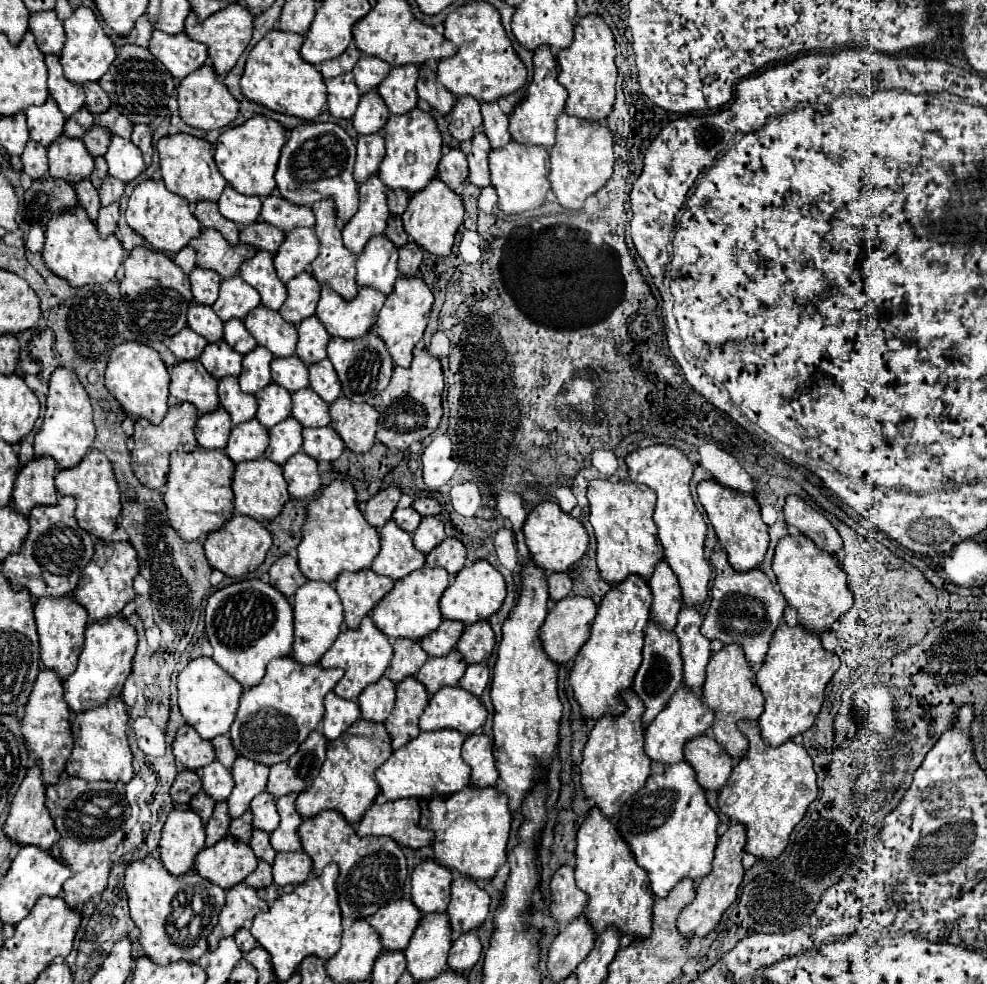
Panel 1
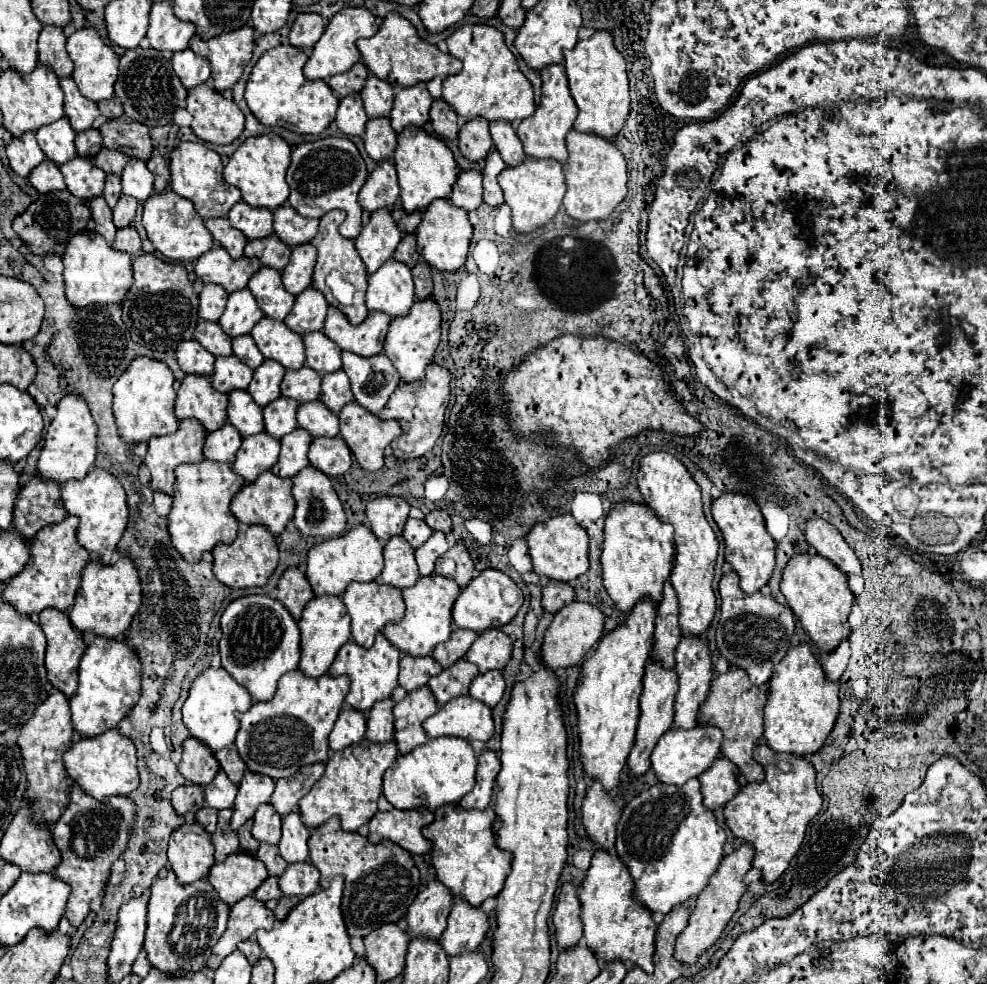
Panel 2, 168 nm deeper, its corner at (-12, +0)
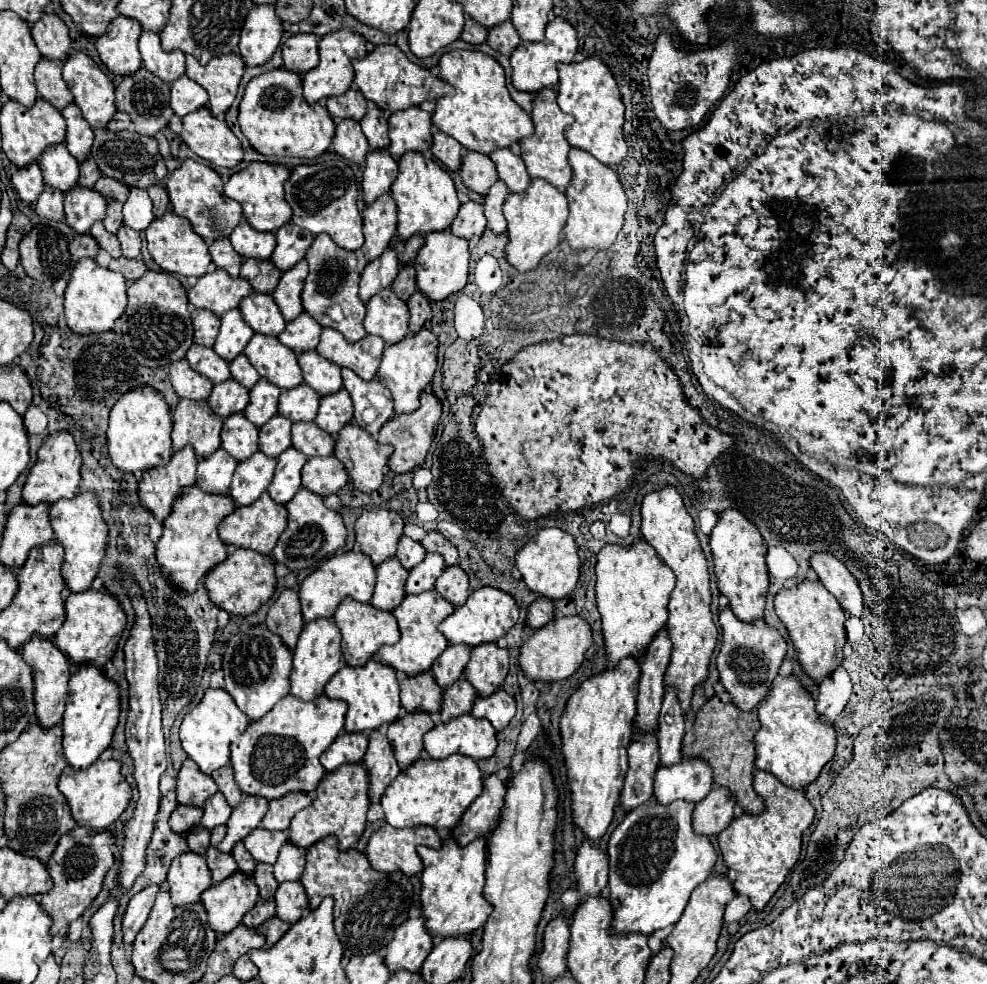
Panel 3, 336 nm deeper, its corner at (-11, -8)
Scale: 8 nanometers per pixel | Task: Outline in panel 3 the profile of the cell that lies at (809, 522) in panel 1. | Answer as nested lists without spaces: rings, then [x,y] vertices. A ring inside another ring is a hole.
[[[817,551],[811,557],[811,567],[817,571],[819,581],[837,597],[843,611],[849,615],[861,615],[863,599],[861,589],[853,573],[829,551]]]

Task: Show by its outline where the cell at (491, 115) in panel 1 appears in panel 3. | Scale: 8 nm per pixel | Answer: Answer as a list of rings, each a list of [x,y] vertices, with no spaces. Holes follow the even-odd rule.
[[[495,149],[491,151],[491,161],[497,167],[499,179],[509,187],[511,193],[521,193],[529,185],[529,173],[523,165],[523,159],[513,155],[509,149]]]

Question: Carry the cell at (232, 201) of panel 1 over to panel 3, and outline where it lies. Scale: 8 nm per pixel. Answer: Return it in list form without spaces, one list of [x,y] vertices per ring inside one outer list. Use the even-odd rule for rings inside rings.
[[[239,223],[231,233],[231,245],[233,249],[243,257],[255,257],[255,259],[269,259],[275,249],[275,235],[255,231],[249,223]]]

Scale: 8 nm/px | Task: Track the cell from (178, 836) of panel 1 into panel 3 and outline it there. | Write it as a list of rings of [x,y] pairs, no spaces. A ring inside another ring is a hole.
[[[193,851],[181,853],[173,859],[167,873],[169,893],[173,905],[187,905],[199,901],[201,893],[213,885],[205,857]]]

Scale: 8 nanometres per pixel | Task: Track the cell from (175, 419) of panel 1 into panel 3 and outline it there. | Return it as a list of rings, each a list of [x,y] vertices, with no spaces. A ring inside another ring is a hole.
[[[185,447],[175,451],[167,465],[153,467],[141,475],[139,497],[159,521],[171,513],[181,487],[195,485],[195,469],[197,455],[191,447]]]

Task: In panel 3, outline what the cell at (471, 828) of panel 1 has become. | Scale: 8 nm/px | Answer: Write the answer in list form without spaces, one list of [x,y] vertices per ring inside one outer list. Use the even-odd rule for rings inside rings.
[[[455,837],[443,839],[439,849],[419,847],[417,853],[423,859],[421,875],[421,903],[423,917],[427,919],[427,929],[433,937],[455,937],[467,935],[479,929],[491,915],[493,905],[483,899],[485,887],[485,865],[487,865],[487,841],[485,837],[475,837],[467,845],[459,845]]]

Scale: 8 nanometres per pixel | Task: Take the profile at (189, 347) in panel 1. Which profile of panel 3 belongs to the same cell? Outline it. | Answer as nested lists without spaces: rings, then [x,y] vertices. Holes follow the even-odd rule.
[[[181,359],[181,361],[175,361],[169,365],[169,377],[171,377],[171,383],[173,383],[173,389],[175,393],[181,397],[181,399],[193,399],[193,401],[199,401],[199,399],[207,399],[211,389],[213,389],[213,383],[207,381],[205,375],[197,373],[187,359]]]

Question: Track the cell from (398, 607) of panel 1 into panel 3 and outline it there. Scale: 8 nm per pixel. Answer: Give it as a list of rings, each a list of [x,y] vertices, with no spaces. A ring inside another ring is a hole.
[[[435,589],[419,593],[419,595],[407,595],[401,601],[401,605],[393,609],[393,615],[397,617],[397,623],[401,629],[401,639],[399,639],[399,643],[395,643],[391,647],[383,645],[377,653],[377,659],[405,675],[417,675],[421,671],[429,671],[433,661],[449,645],[447,637],[443,637],[443,633],[439,633],[439,623],[453,611],[455,611],[455,605],[451,605],[451,601],[441,597]]]

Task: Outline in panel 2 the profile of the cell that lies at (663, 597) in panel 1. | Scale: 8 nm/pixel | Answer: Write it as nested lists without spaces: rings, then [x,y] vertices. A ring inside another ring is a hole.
[[[670,583],[664,585],[664,599],[658,605],[656,629],[654,629],[654,647],[650,659],[662,661],[664,667],[674,665],[674,651],[680,641],[680,625],[678,625],[678,597]]]

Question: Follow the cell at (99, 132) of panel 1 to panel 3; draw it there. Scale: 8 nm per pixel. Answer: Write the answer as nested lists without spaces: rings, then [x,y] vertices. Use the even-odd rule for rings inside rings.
[[[101,177],[97,183],[95,183],[95,189],[101,191],[107,201],[113,201],[113,199],[119,199],[119,201],[125,201],[127,199],[127,193],[129,193],[129,187],[119,183],[117,179],[111,179],[111,177]]]

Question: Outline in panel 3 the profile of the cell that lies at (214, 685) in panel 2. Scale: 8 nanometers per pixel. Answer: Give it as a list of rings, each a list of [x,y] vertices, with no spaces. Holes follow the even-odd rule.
[[[207,689],[203,699],[183,717],[181,723],[181,745],[189,759],[193,759],[199,769],[207,775],[211,775],[215,769],[229,763],[231,751],[229,745],[233,737],[243,733],[249,725],[249,717],[243,715],[243,711],[235,705],[235,701],[229,697],[223,689]]]

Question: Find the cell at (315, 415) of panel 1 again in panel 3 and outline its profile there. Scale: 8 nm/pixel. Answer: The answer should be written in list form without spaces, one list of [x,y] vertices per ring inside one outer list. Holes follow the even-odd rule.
[[[299,421],[293,423],[293,447],[307,457],[317,457],[331,455],[335,449],[335,441],[315,421]]]

